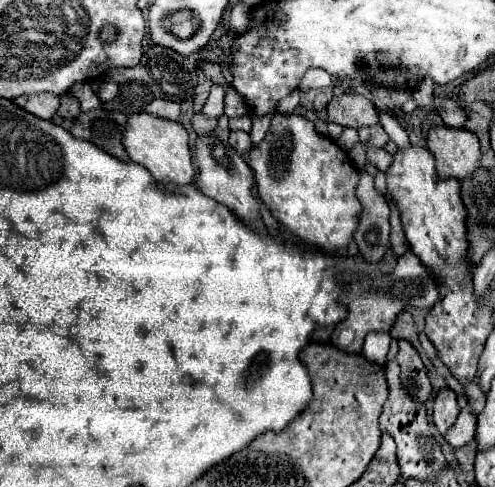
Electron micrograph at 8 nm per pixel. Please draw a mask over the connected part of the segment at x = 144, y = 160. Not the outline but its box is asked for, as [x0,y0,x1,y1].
[123,113,193,185]

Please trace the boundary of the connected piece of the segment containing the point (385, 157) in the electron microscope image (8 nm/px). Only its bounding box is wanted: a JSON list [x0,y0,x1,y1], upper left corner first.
[367,147,393,171]

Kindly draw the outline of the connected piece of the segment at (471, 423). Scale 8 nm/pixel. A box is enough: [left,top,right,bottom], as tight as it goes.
[445,407,477,447]

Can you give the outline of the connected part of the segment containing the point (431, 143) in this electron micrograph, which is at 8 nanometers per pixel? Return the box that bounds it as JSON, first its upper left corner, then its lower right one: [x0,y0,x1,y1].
[427,125,479,181]

